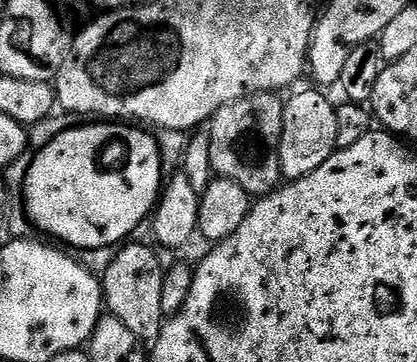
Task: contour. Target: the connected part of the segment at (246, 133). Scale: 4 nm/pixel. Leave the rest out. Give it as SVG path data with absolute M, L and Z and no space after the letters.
M255 94L250 98L242 100L234 100L233 103L225 105L223 108L217 109L215 115L209 121L209 129L206 133L207 145L209 146L209 158L211 159L211 170L216 177L232 180L237 182L237 186L241 186L246 190L247 195L252 198L262 198L272 191L280 183L281 173L278 163L273 159L273 148L267 145L267 140L263 137L263 128L259 125L258 116L262 112L271 112L275 108L275 104L270 95Z

